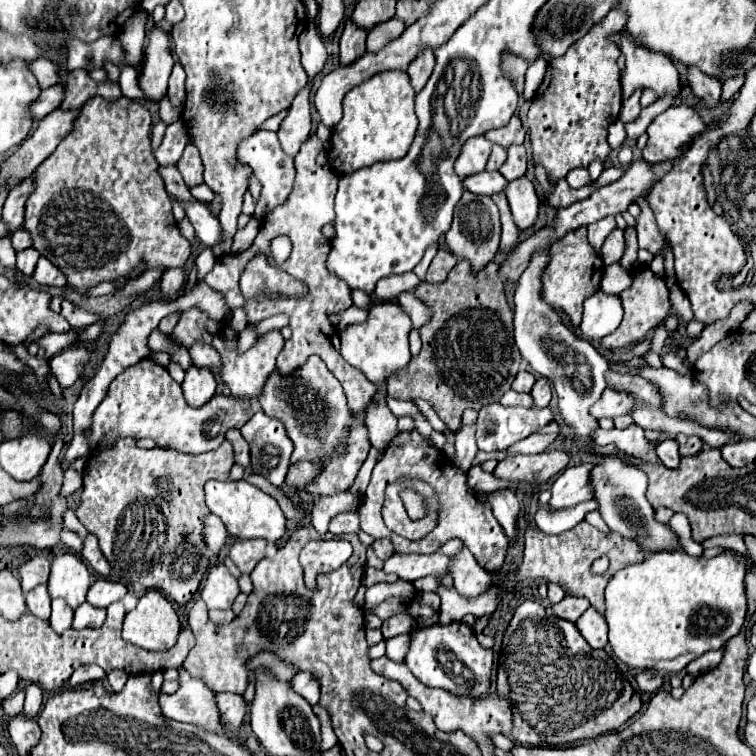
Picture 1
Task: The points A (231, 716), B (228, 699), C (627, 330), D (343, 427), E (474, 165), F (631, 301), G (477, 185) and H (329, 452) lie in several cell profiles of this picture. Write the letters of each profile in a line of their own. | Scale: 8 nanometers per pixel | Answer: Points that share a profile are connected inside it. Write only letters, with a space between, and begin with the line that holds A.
A B
C F
D H
E
G

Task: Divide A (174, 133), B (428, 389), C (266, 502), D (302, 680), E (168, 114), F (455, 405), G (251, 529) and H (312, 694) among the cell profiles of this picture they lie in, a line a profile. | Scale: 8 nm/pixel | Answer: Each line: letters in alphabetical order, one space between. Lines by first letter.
A
B F
C G
D H
E

